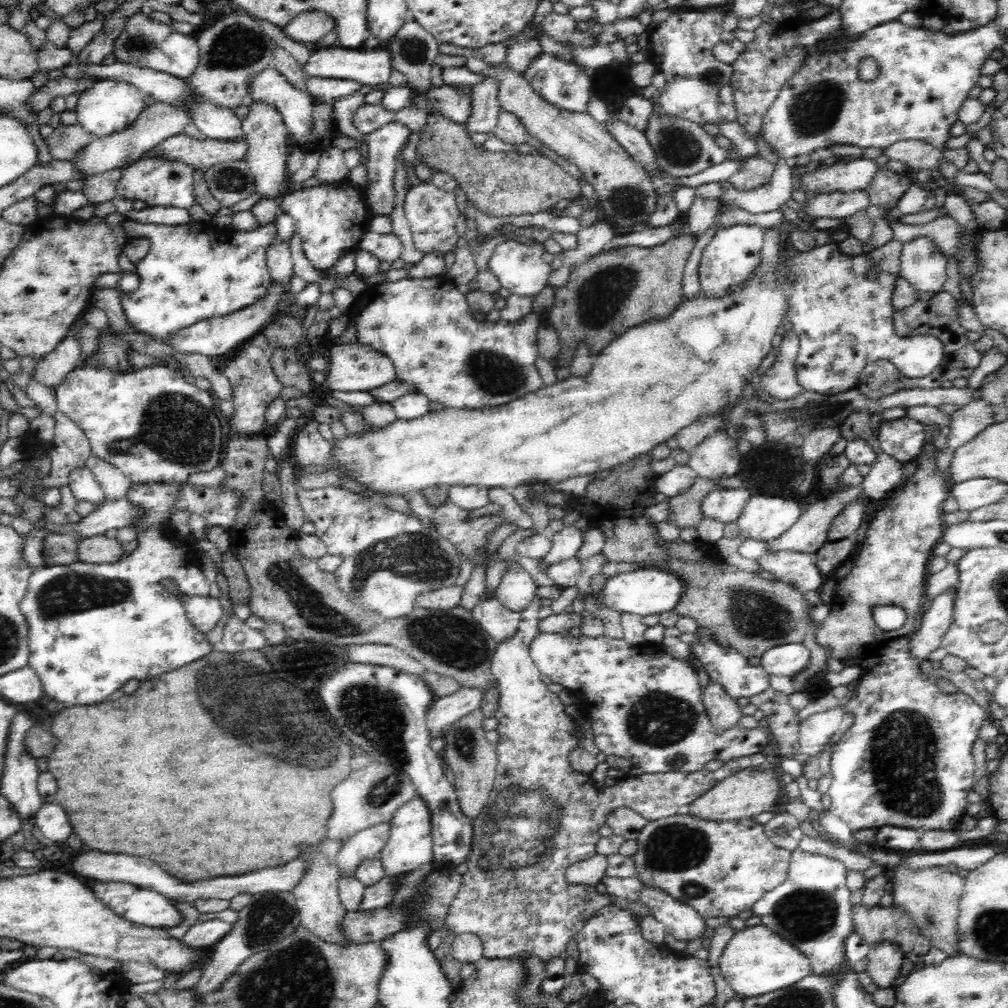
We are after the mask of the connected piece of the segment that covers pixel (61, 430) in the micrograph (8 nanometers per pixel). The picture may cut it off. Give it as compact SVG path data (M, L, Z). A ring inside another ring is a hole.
M59 410L54 412L54 418L56 424L50 447L51 470L40 482L44 489L68 485L70 472L85 466L91 455L88 437L80 427Z

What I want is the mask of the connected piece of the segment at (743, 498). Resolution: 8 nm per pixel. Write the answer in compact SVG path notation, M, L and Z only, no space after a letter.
M720 488L710 490L706 498L702 498L700 507L702 513L708 518L714 518L720 522L737 522L738 516L752 494L746 488Z

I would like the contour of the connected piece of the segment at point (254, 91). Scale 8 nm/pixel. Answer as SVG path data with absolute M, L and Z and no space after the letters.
M271 66L264 68L262 72L258 72L252 82L250 82L250 100L252 102L264 101L270 103L273 108L278 110L282 116L283 122L286 124L287 132L293 145L298 147L306 147L313 140L314 118L313 111L315 108L312 96L306 92L302 92L294 88L286 77Z

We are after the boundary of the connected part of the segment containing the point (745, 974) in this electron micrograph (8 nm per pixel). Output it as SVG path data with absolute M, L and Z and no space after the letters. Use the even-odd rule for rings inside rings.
M762 924L735 930L719 958L719 966L722 976L735 994L742 998L762 996L792 986L808 974L813 976L807 957Z

